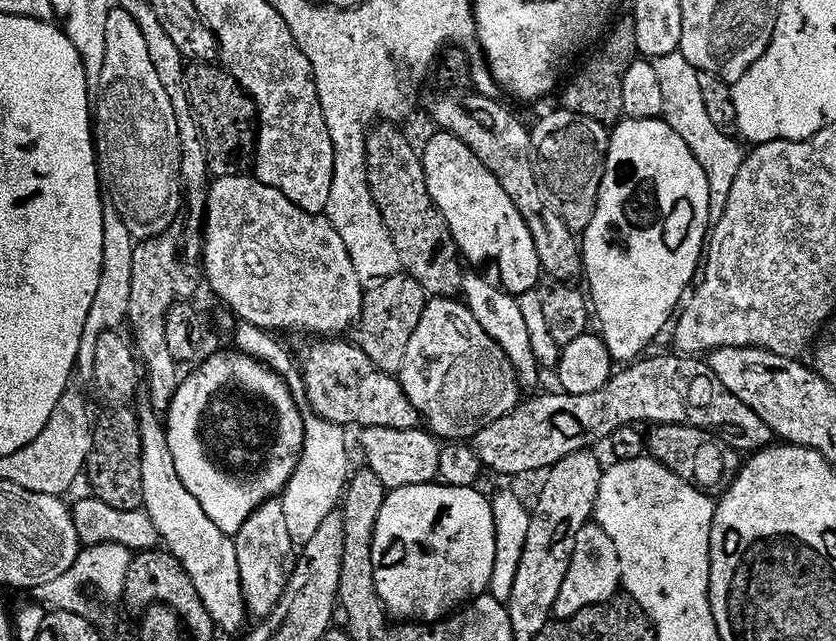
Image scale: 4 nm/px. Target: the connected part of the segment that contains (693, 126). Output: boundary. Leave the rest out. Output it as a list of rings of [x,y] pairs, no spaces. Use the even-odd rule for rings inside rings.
[[[687,66],[676,68],[673,72],[664,72],[661,75],[662,98],[664,99],[663,119],[668,120],[667,127],[690,146],[694,158],[706,170],[706,178],[710,182],[712,191],[712,207],[720,210],[729,203],[733,195],[732,187],[736,184],[736,179],[740,176],[740,171],[744,168],[744,152],[735,143],[733,137],[722,134],[718,126],[714,126],[714,121],[710,119],[710,113],[706,110],[706,102],[702,94],[702,76],[696,69]]]

